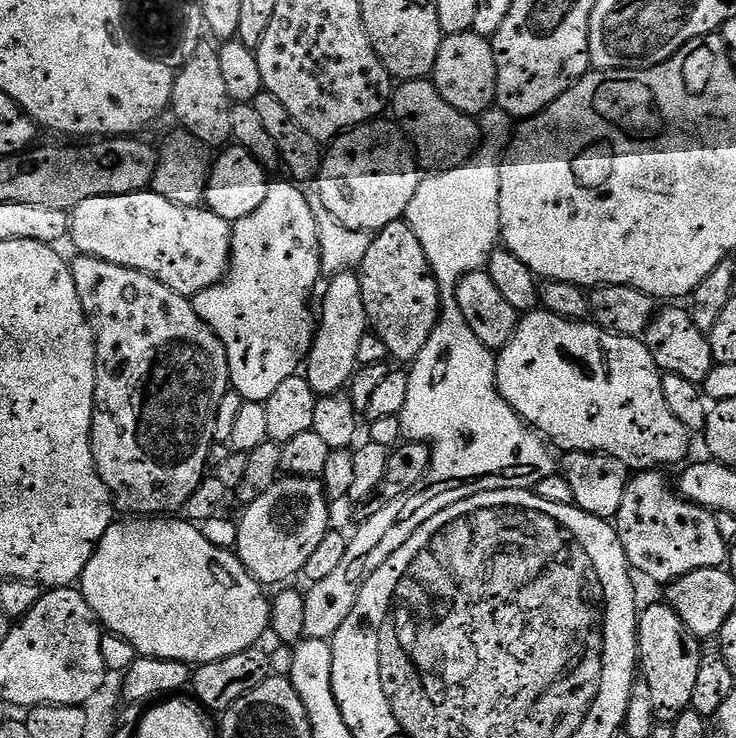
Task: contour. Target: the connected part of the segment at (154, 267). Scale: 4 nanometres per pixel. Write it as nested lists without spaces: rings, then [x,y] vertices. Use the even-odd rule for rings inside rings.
[[[151,190],[86,198],[86,202],[71,209],[71,240],[77,253],[96,256],[114,266],[144,272],[162,282],[162,286],[189,298],[222,280],[228,271],[228,261],[232,258],[232,224],[229,221],[218,218],[218,214],[214,214],[206,206],[191,208],[175,204]]]

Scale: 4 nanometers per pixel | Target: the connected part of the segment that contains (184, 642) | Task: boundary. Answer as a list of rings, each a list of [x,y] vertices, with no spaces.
[[[142,516],[139,518],[120,518],[102,534],[90,562],[86,562],[86,570],[80,575],[78,587],[83,592],[86,602],[94,610],[97,620],[107,631],[126,638],[130,646],[136,648],[141,657],[152,656],[155,660],[180,660],[189,666],[199,666],[209,664],[222,658],[230,658],[230,654],[238,654],[247,648],[255,648],[261,643],[260,639],[270,628],[272,619],[272,605],[269,597],[264,597],[262,585],[255,576],[248,573],[244,563],[231,548],[219,548],[214,546],[214,542],[206,542],[206,538],[201,534],[199,527],[187,519],[172,520],[176,518],[161,518],[160,516]]]

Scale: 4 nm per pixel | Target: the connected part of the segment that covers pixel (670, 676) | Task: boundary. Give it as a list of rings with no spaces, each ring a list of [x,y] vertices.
[[[667,602],[652,604],[639,613],[636,622],[636,650],[638,668],[642,678],[650,686],[650,695],[654,697],[657,713],[669,712],[675,718],[692,707],[694,681],[698,679],[698,666],[702,649],[701,641],[678,618],[678,614]]]

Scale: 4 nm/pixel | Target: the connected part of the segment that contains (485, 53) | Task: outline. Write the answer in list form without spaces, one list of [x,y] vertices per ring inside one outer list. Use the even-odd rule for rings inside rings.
[[[474,31],[444,36],[430,77],[438,94],[454,106],[454,110],[476,118],[496,104],[496,67],[492,41]]]

